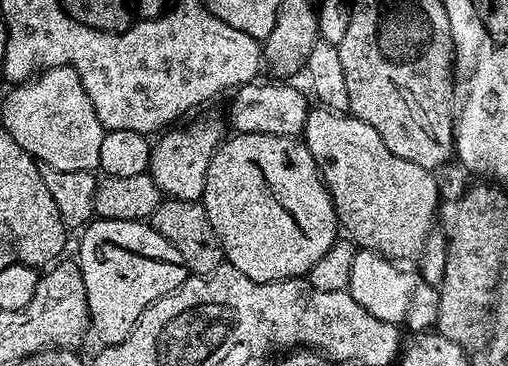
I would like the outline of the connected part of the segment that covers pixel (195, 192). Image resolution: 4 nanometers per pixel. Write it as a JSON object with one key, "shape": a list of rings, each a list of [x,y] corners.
{"shape":[[[202,120],[191,128],[177,128],[163,131],[157,137],[150,153],[148,171],[150,177],[156,182],[156,186],[162,191],[163,197],[201,201],[208,166],[216,154],[218,145],[224,139],[222,124],[218,120]]]}

